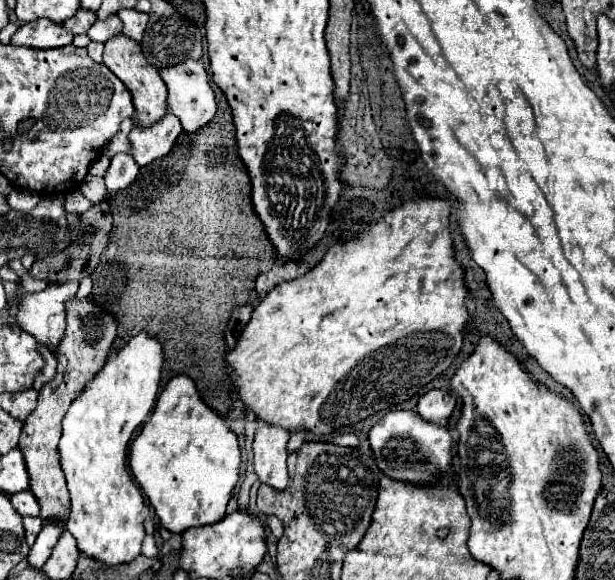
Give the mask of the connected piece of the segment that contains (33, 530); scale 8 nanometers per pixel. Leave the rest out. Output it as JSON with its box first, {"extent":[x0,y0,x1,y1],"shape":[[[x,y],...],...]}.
{"extent":[23,517,43,547],"shape":[[[23,517],[23,527],[25,527],[25,537],[27,537],[27,543],[29,547],[35,543],[35,537],[39,535],[39,529],[43,527],[41,519],[39,517]]]}

